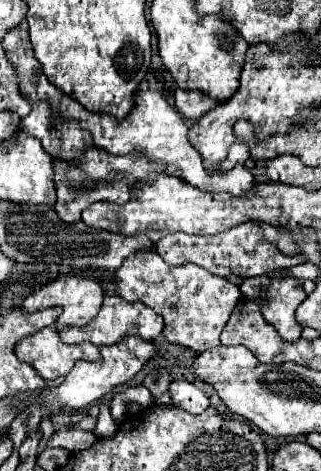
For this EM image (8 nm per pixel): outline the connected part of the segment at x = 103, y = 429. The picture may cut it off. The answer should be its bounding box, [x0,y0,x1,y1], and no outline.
[94,404,119,439]

